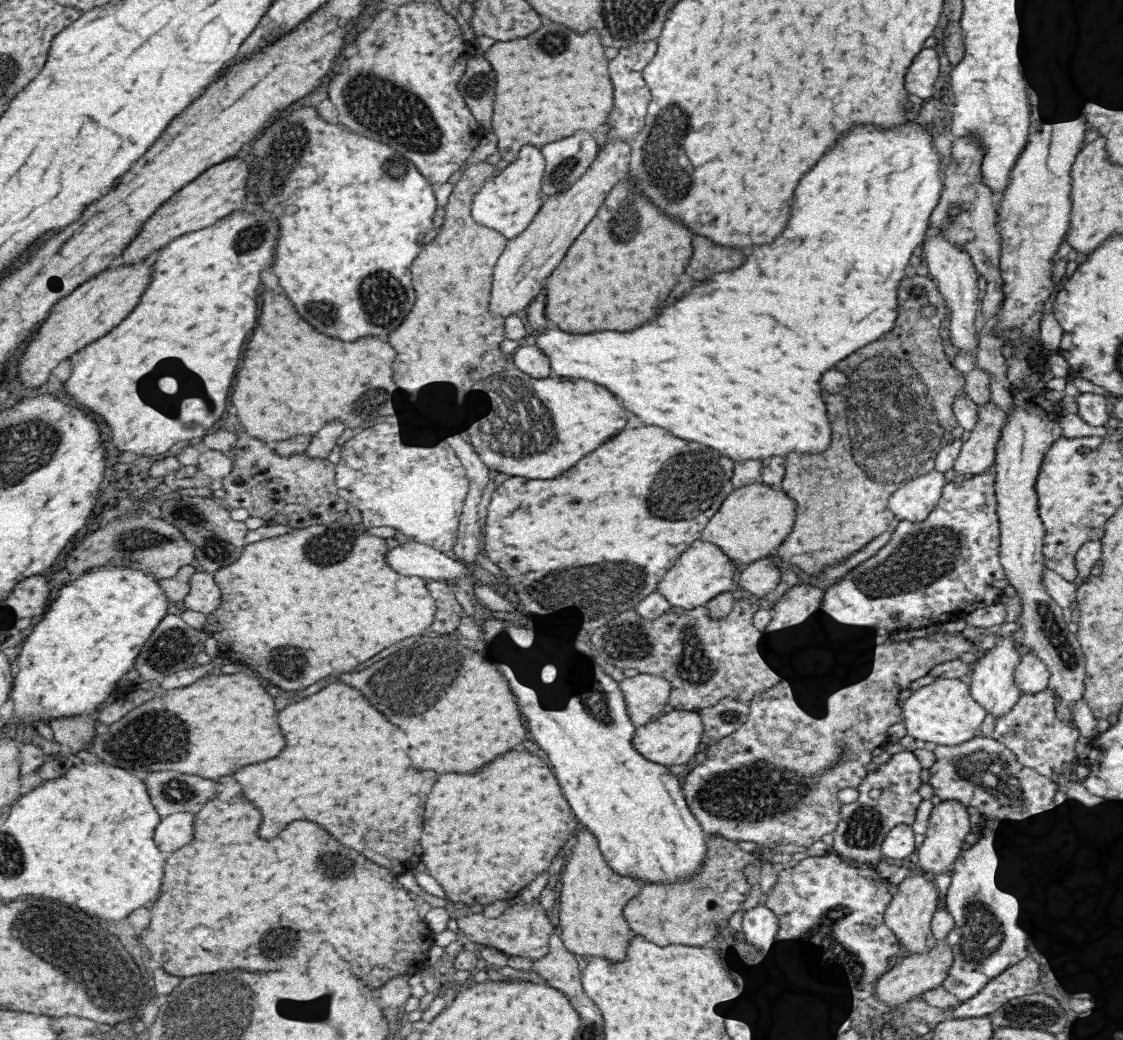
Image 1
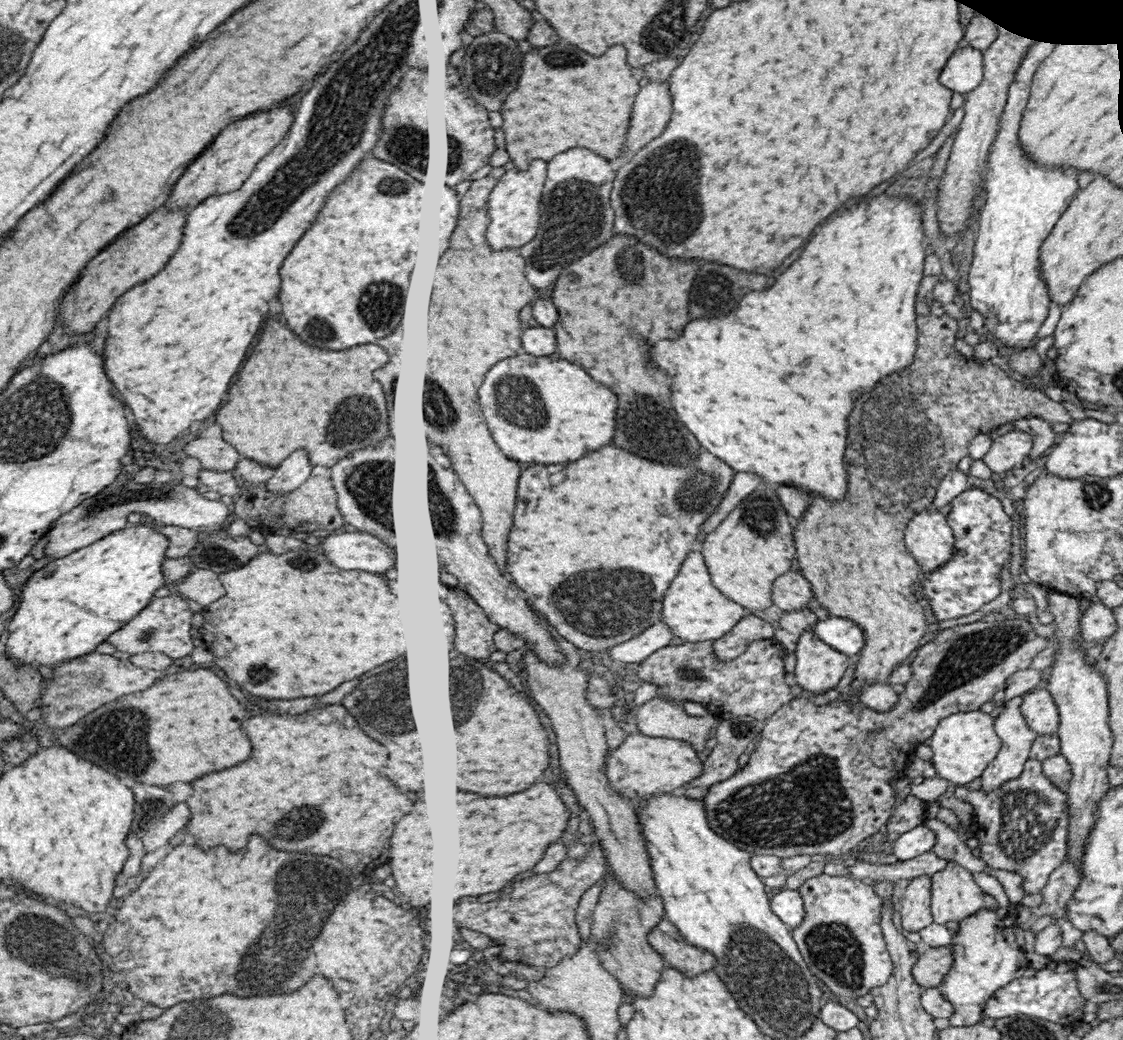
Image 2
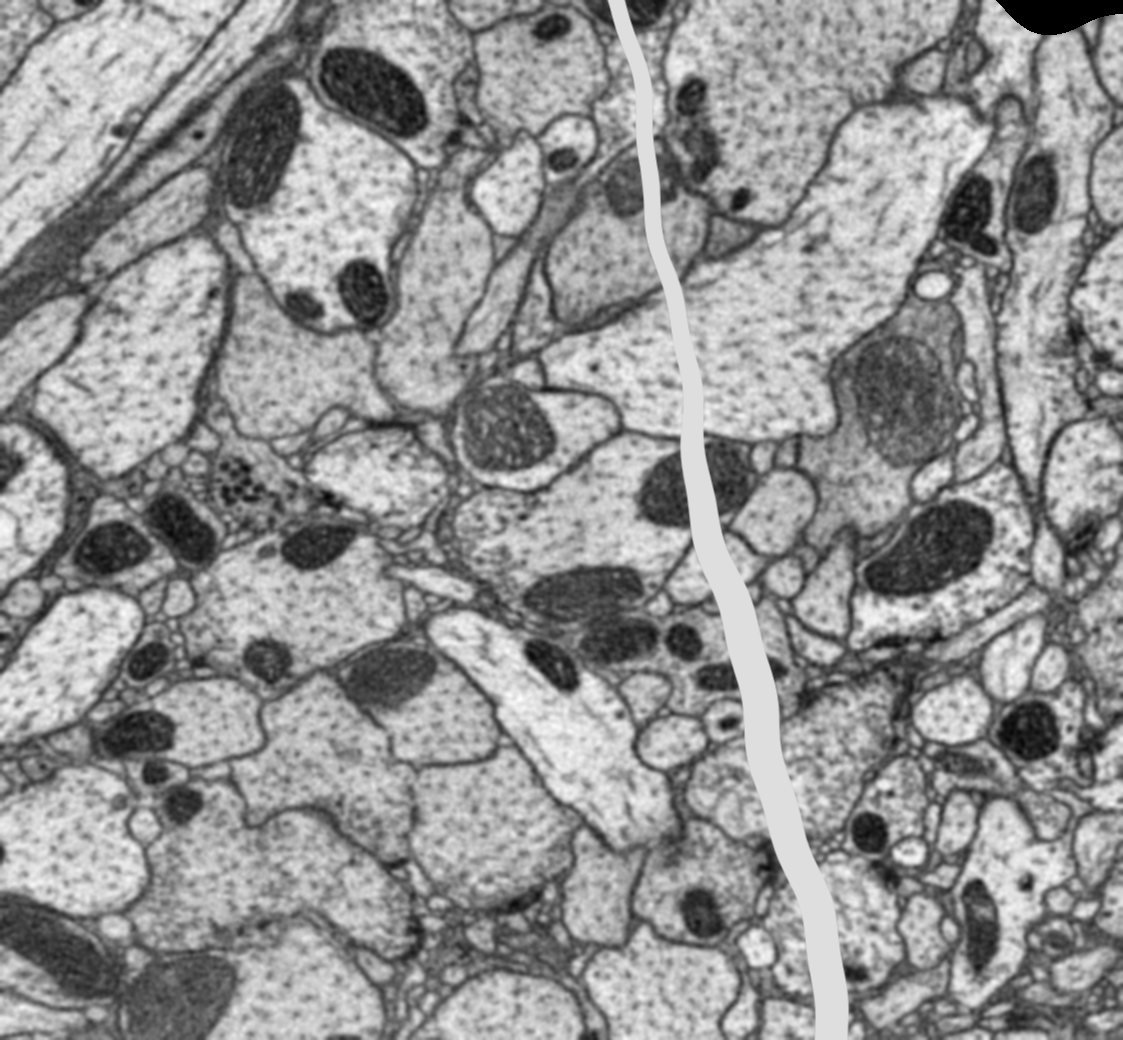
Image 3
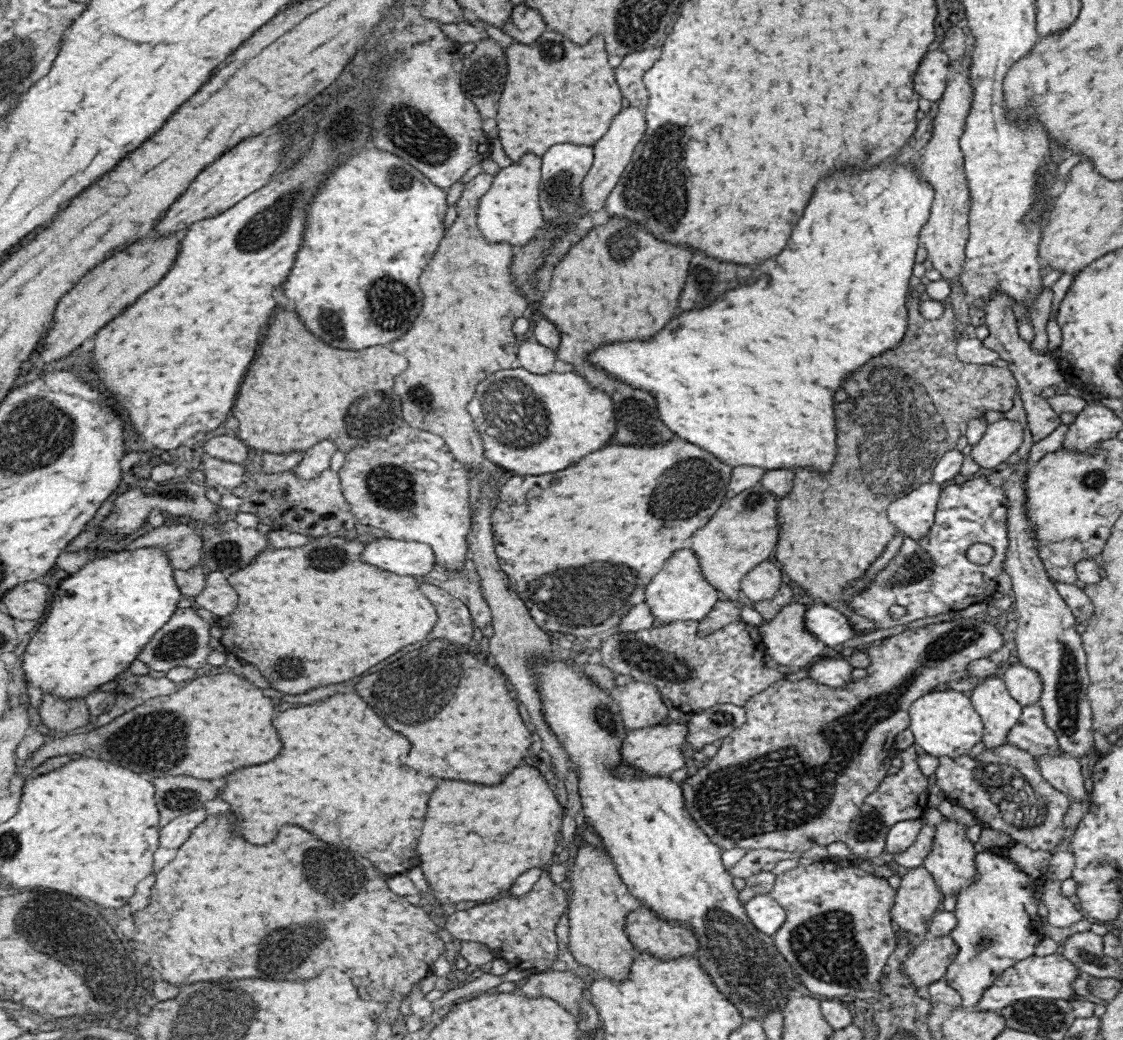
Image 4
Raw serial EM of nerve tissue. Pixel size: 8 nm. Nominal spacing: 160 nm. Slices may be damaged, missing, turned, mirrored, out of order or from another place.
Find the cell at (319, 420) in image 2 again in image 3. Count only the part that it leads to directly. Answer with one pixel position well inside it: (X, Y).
(280, 380)

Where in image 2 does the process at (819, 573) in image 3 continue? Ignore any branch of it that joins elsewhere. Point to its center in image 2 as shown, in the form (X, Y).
(817, 667)

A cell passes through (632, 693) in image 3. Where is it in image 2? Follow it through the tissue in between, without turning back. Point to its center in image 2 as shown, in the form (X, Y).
(660, 718)

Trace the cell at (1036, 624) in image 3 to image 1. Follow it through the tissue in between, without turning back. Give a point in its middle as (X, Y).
(991, 686)

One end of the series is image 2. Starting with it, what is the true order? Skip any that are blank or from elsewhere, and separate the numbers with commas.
2, 4, 1, 3

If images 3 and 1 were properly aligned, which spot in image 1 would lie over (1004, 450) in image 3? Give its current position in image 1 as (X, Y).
(988, 460)

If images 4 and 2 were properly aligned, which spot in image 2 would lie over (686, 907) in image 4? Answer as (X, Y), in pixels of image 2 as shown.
(710, 908)

